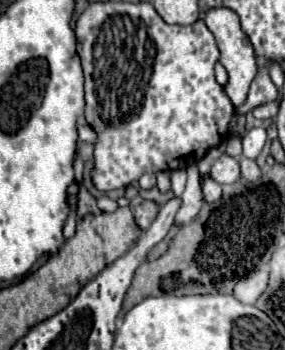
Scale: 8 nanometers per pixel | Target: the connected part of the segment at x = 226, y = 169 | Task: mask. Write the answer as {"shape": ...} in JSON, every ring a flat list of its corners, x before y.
{"shape":[[223,154,211,166,209,178,213,178,219,184,233,184,233,182,237,182,239,180,239,162,235,158]]}

